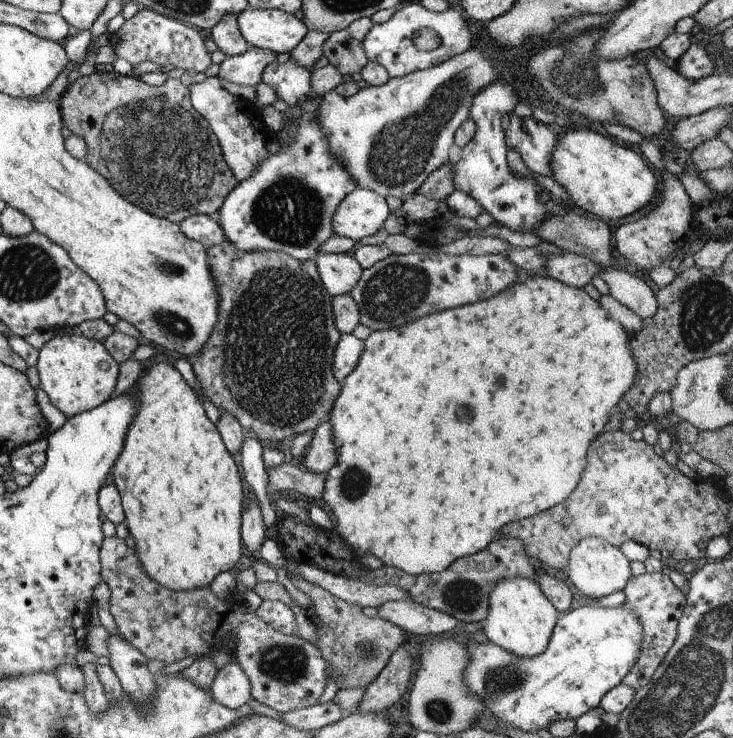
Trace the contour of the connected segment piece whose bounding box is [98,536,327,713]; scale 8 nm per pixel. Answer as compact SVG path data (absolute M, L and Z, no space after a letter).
M116 536L107 537L102 540L100 544L100 549L98 552L98 559L100 562L100 576L101 581L105 582L109 588L110 596L109 596L109 612L113 617L115 622L115 626L117 626L117 630L125 642L128 642L135 650L139 650L143 656L147 660L159 660L159 662L164 662L164 664L172 664L173 662L178 662L179 660L186 658L191 655L195 656L205 656L208 652L208 647L210 646L212 636L219 636L217 640L219 640L219 644L227 638L227 636L233 636L234 647L231 651L232 659L235 661L235 664L241 668L241 672L245 673L247 676L247 680L249 680L249 690L250 690L250 698L253 698L259 702L259 704L265 704L265 706L269 706L269 708L273 708L278 713L281 712L291 712L291 710L297 710L297 708L305 708L305 706L315 705L317 702L317 698L321 696L323 689L326 686L327 673L325 672L325 668L327 666L326 662L323 660L321 654L319 654L319 649L315 648L313 644L309 643L305 639L301 637L297 637L295 635L285 635L281 634L281 632L277 632L273 630L271 626L263 623L263 620L257 618L257 614L255 612L245 612L243 610L243 606L241 606L241 601L239 600L239 594L233 594L233 597L228 598L218 598L210 591L209 586L201 586L201 588L193 588L193 590L169 590L169 588L163 588L163 586L159 586L155 580L151 580L145 575L143 572L143 566L141 566L141 562L137 560L137 554L135 554L134 548L128 548L121 538Z

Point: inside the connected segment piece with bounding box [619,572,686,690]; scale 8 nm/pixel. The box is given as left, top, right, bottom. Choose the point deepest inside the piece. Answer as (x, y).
(657, 603)

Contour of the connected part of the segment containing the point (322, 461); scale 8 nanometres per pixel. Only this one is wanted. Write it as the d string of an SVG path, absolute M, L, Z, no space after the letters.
M324 419L316 426L309 445L302 455L302 465L309 472L326 474L327 470L337 462L337 450L331 438L331 424Z

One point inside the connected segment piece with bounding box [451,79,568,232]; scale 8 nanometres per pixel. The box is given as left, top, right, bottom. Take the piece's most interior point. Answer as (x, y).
(480, 169)

